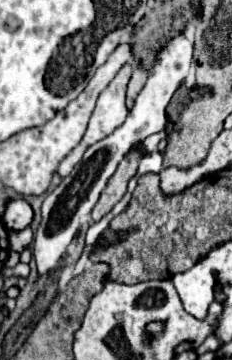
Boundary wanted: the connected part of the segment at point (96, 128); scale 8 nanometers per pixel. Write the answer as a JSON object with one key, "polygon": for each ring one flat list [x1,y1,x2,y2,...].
{"polygon":[[126,63,118,75,114,77,114,81,100,93,98,101,96,101,96,109,90,117,86,135,82,137,80,145,76,145,68,157,60,163,58,167,58,175,64,179,66,175,70,175,70,171,74,169,74,165,82,159,84,151,94,145,96,141,104,139,106,135,110,135,114,129,118,129,126,115,128,115,128,107,126,107,126,87,128,81,132,77,132,63]]}

